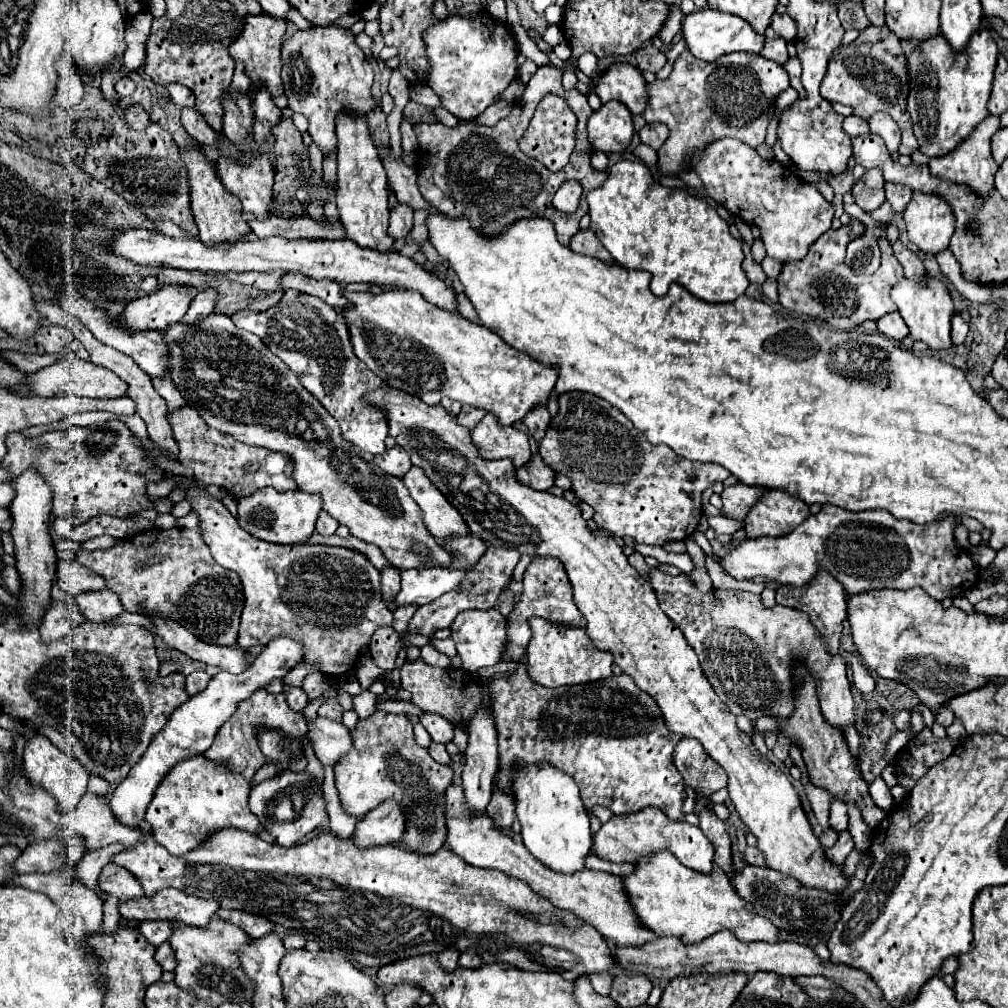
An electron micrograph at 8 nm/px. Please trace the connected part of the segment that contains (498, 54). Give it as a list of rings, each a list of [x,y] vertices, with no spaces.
[[[470,13],[442,19],[422,33],[426,57],[430,61],[430,81],[442,107],[458,119],[476,119],[486,107],[496,103],[502,91],[516,79],[518,43],[508,23],[492,13]]]

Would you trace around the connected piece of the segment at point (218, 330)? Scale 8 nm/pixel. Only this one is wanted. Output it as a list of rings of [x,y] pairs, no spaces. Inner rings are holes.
[[[210,313],[210,317],[196,321],[194,325],[168,325],[164,337],[166,345],[170,347],[170,377],[174,381],[174,387],[182,393],[182,397],[186,397],[186,403],[190,407],[198,409],[198,415],[206,421],[206,425],[228,433],[242,443],[258,445],[270,451],[284,451],[286,455],[290,455],[294,461],[292,477],[298,489],[306,493],[320,493],[322,509],[330,513],[338,523],[346,525],[354,537],[376,545],[394,567],[404,571],[426,561],[452,561],[452,555],[446,553],[428,533],[422,521],[422,511],[410,499],[404,483],[398,477],[384,475],[378,465],[372,463],[372,453],[358,449],[342,437],[338,421],[320,405],[320,401],[316,401],[312,393],[302,387],[298,375],[292,373],[280,357],[266,349],[266,345],[262,345],[262,339],[254,337],[254,333],[238,329],[232,319],[222,313]],[[414,543],[424,543],[430,549],[430,555],[412,553]]]

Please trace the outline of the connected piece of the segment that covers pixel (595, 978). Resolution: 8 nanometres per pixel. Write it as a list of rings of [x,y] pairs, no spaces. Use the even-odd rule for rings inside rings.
[[[606,971],[606,973],[592,973],[590,975],[590,983],[594,987],[596,993],[600,995],[608,995],[610,993],[610,987],[612,987],[612,981],[614,981],[614,971]]]

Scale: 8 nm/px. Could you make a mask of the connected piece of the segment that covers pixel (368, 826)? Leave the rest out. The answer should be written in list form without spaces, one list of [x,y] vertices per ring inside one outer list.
[[[384,801],[356,823],[354,841],[358,843],[358,847],[390,845],[402,839],[404,829],[406,829],[406,817],[398,801],[394,803]]]

